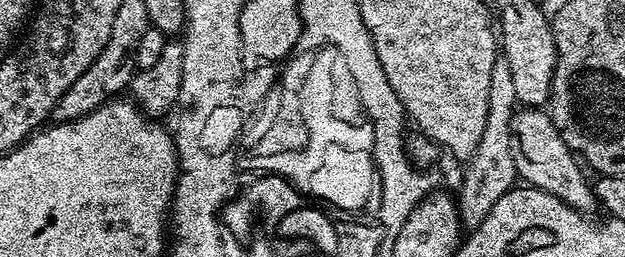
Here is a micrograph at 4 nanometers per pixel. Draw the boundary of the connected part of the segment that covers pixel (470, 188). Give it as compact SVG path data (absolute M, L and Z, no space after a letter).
M499 61L491 69L491 93L487 97L487 125L483 125L483 137L479 137L479 145L473 151L473 158L468 160L465 180L461 183L459 207L461 221L466 228L472 229L481 224L491 213L495 201L503 197L503 193L512 191L518 182L517 160L513 150L513 117L519 109L515 97L515 85L511 78L511 67Z

